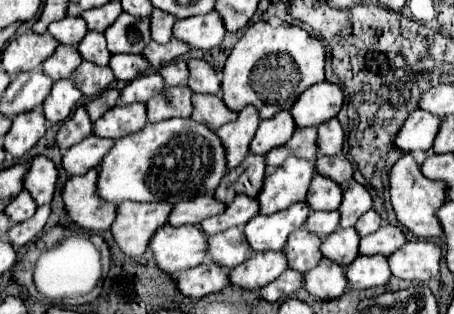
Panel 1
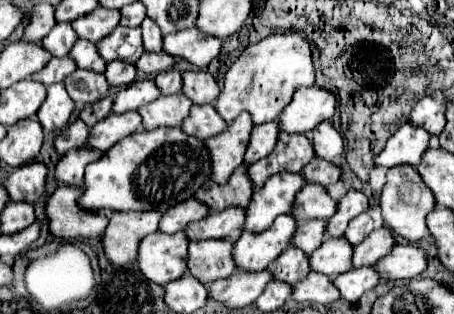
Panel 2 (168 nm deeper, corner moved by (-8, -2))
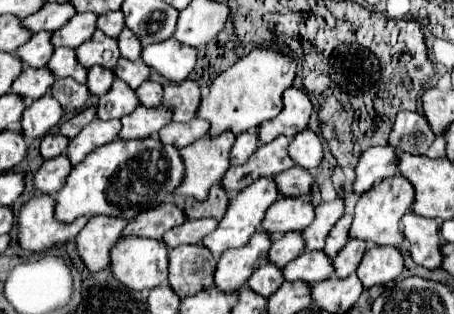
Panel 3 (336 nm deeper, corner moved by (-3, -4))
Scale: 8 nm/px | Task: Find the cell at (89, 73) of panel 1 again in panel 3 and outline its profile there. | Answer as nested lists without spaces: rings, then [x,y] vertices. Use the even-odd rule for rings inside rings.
[[[57,78],[55,84],[51,86],[51,96],[63,106],[65,112],[81,110],[91,98],[85,84],[77,84],[75,80],[69,78]]]

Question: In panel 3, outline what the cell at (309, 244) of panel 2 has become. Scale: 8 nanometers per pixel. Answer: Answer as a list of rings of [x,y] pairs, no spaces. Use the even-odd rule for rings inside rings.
[[[287,232],[271,242],[269,262],[283,268],[287,262],[295,260],[303,252],[303,238],[299,232]]]

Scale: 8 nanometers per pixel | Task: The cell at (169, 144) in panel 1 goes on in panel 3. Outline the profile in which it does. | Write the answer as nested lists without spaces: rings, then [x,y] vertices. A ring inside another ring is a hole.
[[[157,136],[135,140],[135,160],[127,152],[123,140],[113,140],[103,148],[95,148],[87,160],[73,166],[65,186],[55,196],[55,218],[59,222],[73,222],[81,216],[119,216],[125,220],[135,218],[141,210],[159,206],[173,200],[173,190],[181,184],[183,160],[179,150],[161,144]]]

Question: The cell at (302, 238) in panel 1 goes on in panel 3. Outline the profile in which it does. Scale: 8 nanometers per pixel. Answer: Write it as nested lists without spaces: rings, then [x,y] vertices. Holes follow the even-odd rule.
[[[271,262],[261,264],[261,268],[255,270],[253,276],[249,278],[249,288],[253,292],[257,292],[259,296],[265,296],[265,298],[271,296],[281,284],[283,284],[283,274]]]

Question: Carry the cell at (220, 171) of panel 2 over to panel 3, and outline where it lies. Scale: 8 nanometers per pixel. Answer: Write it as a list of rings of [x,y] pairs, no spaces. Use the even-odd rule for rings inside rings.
[[[225,132],[217,138],[201,138],[181,148],[185,176],[183,184],[175,188],[175,196],[189,196],[195,200],[207,200],[209,188],[217,184],[229,168],[229,150],[235,136]]]

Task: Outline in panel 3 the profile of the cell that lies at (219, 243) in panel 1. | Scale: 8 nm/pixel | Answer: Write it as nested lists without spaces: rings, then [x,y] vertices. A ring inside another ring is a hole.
[[[203,244],[179,246],[169,250],[169,286],[179,298],[213,286],[217,260]]]

